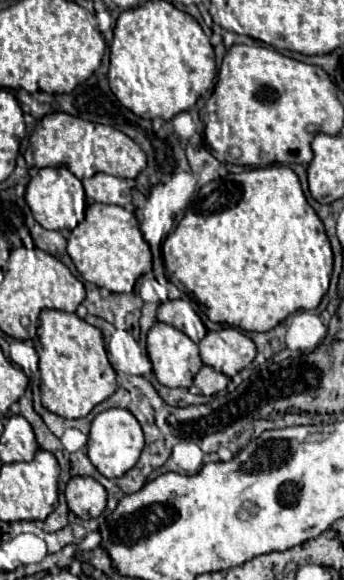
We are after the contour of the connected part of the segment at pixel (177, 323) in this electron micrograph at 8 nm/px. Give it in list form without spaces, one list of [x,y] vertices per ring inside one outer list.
[[[189,299],[165,301],[157,309],[157,319],[171,327],[177,327],[187,337],[191,337],[195,343],[199,343],[205,333],[205,327],[203,327],[199,315],[193,311],[192,306]]]

